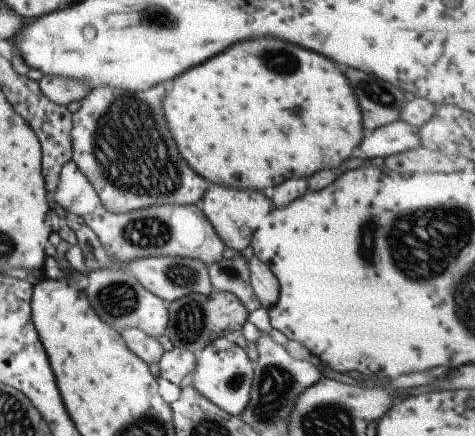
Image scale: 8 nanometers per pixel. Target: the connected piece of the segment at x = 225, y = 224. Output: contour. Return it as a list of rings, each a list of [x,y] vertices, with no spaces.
[[[208,184],[198,206],[225,247],[229,247],[237,253],[250,245],[253,227],[256,227],[255,221],[261,219],[271,209],[269,199],[265,199],[263,193],[231,189],[219,184]]]

